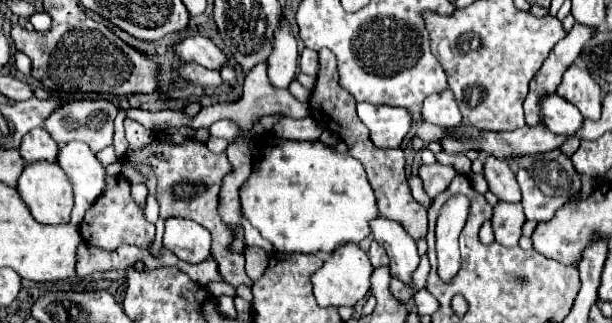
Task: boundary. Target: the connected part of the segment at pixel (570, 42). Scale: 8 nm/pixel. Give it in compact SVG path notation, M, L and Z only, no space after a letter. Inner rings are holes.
M575 24L571 32L551 50L549 58L543 62L541 70L535 74L529 86L529 94L525 100L527 126L545 126L539 102L557 90L563 78L563 72L573 64L573 60L579 56L579 52L583 50L583 44L587 44L593 32L595 30L591 28Z

